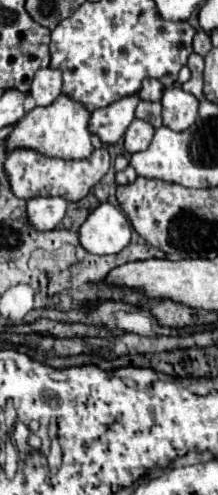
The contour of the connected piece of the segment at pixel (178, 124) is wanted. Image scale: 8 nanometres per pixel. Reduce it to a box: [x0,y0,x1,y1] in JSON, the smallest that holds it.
[162,87,198,131]

